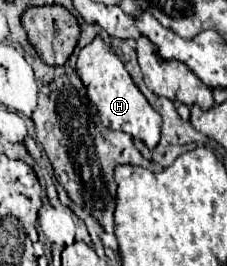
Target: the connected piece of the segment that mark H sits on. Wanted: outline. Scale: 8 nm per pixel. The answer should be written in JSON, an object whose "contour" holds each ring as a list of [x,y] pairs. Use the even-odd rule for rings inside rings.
{"contour":[[[97,36],[91,44],[87,44],[79,52],[77,74],[83,80],[87,88],[87,96],[95,104],[97,114],[107,128],[121,130],[121,132],[131,134],[133,138],[143,140],[149,150],[157,146],[159,134],[161,134],[161,114],[147,102],[147,98],[141,94],[141,90],[131,80],[119,56],[103,42],[101,36]]]}

